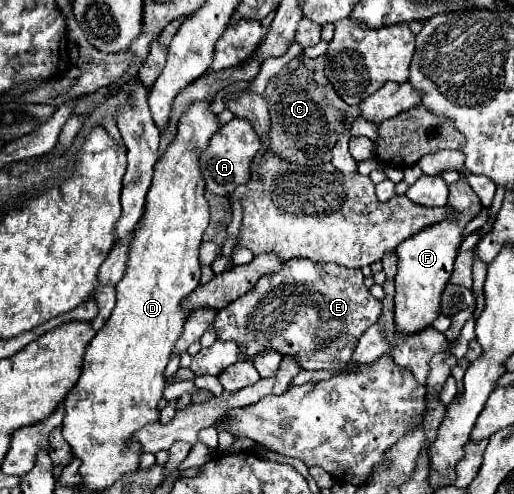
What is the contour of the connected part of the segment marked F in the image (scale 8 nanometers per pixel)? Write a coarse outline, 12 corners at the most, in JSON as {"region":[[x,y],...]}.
{"region":[[464,175],[454,215],[408,237],[396,273],[396,327],[416,333],[440,295],[482,203]]}

